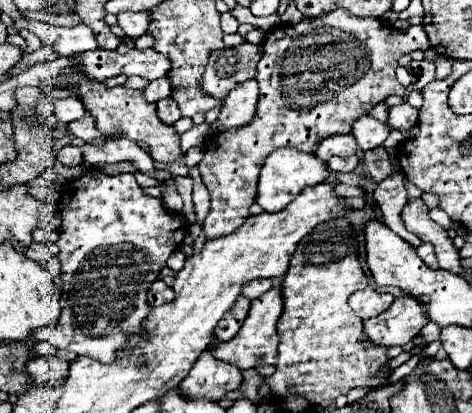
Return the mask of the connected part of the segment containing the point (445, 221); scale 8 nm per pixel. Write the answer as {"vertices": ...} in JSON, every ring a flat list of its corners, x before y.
{"vertices":[[439,208,431,209,429,216,433,221,435,221,445,230,450,229,452,226,454,227,454,222,452,223,449,216,447,216,447,214]]}

